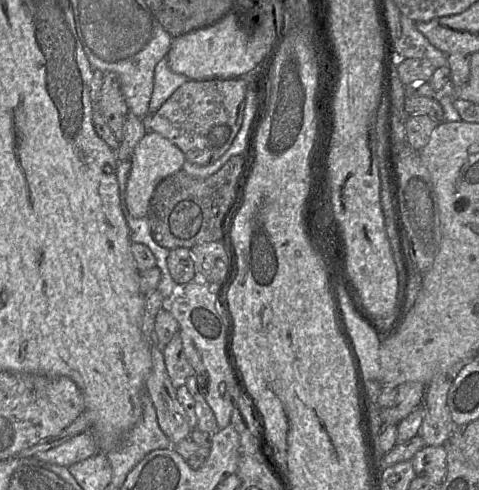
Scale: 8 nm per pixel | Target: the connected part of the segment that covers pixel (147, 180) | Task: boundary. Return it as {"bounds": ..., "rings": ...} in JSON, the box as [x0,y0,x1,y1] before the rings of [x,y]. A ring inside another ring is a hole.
{"bounds":[125,130,186,218],"rings":[[[150,130],[135,147],[130,161],[131,170],[125,194],[126,207],[134,218],[143,218],[147,215],[150,199],[156,186],[166,177],[182,170],[186,158],[175,144],[159,133]]]}

